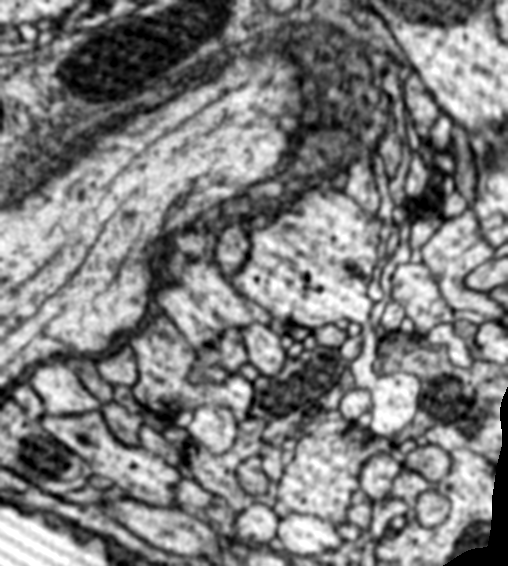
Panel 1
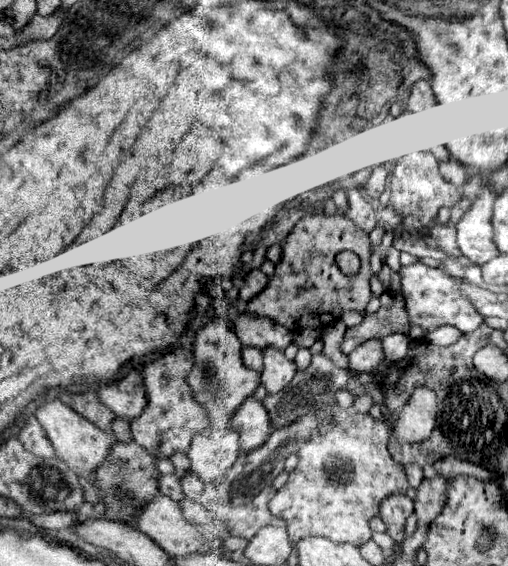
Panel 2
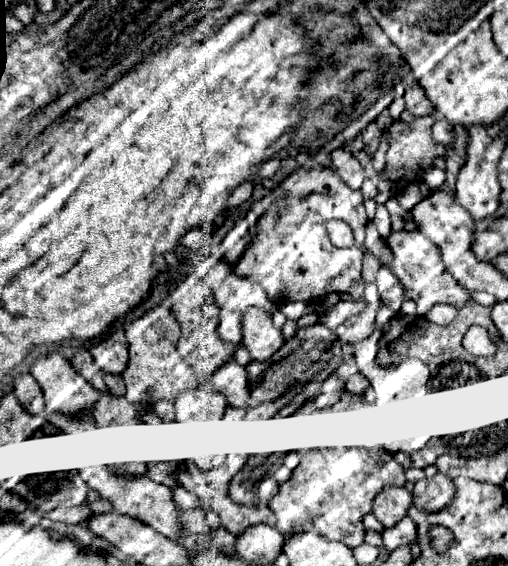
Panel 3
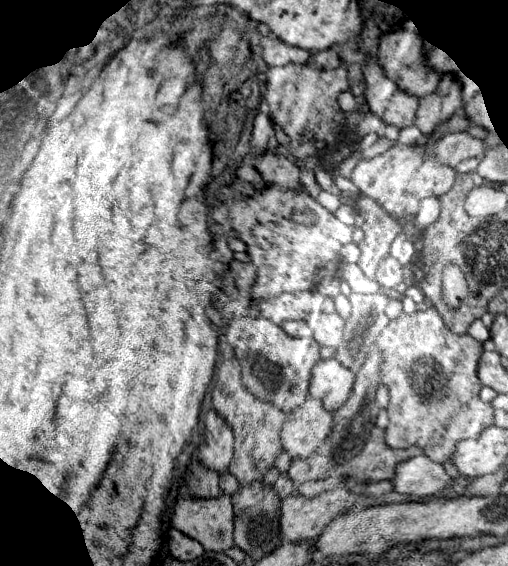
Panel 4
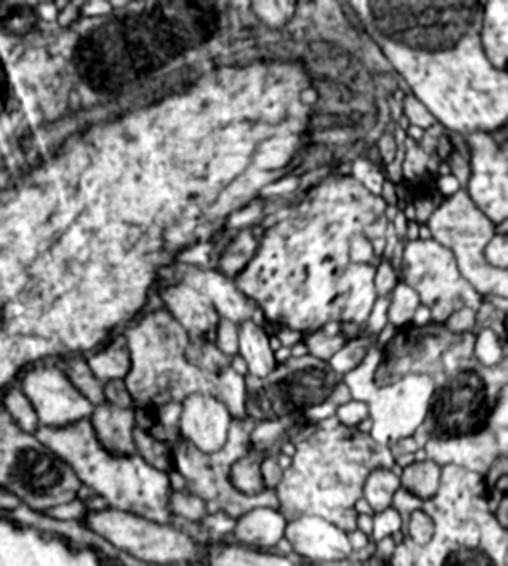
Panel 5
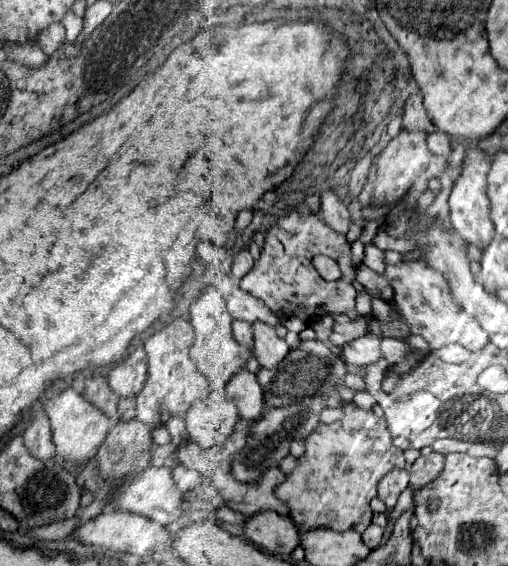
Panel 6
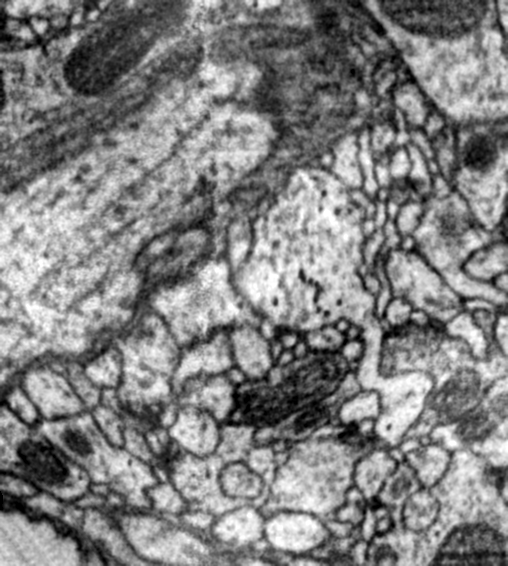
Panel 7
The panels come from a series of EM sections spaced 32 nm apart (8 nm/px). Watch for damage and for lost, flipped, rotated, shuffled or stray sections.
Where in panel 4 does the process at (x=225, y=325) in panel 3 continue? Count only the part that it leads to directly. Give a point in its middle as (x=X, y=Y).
(x=299, y=329)

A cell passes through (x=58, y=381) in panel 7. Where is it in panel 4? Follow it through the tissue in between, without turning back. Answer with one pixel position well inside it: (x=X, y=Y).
(x=215, y=525)

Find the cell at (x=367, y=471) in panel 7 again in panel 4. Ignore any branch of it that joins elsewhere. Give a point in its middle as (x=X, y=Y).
(x=492, y=373)

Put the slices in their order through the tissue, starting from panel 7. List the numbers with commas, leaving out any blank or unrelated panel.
7, 1, 5, 3, 6, 2, 4

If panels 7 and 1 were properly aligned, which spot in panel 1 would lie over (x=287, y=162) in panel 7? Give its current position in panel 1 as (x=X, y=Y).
(x=295, y=177)

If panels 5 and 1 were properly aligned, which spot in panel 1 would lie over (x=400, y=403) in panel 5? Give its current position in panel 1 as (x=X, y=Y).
(x=395, y=396)

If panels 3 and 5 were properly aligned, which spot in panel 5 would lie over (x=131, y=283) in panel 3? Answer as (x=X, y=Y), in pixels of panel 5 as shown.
(x=131, y=296)

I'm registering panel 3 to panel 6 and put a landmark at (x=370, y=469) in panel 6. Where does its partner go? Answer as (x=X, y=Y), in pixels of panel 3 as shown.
(x=366, y=485)

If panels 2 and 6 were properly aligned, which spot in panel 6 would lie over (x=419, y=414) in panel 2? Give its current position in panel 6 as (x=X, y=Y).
(x=420, y=412)

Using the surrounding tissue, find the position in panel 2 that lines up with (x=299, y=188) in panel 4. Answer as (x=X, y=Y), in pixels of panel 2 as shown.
(x=365, y=241)

